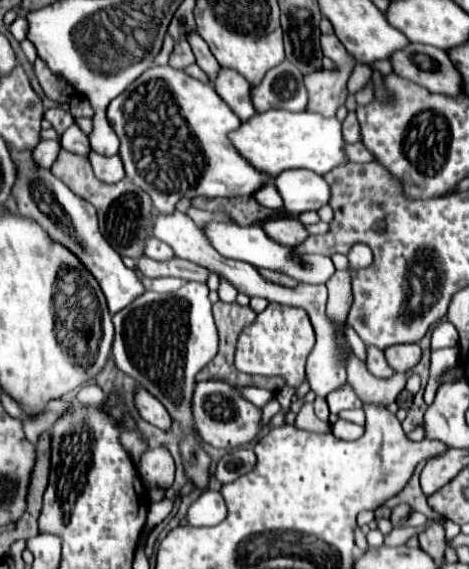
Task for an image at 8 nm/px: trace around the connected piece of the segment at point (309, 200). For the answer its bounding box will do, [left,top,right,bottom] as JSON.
[264,169,330,221]

